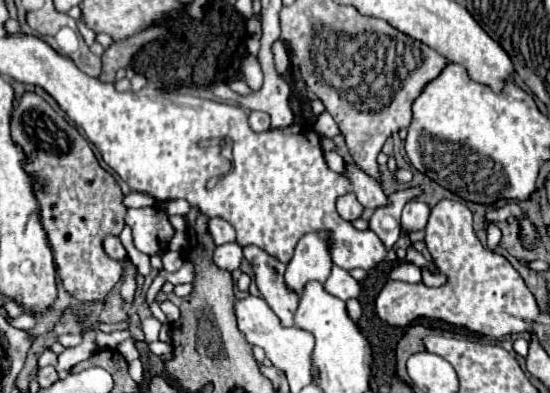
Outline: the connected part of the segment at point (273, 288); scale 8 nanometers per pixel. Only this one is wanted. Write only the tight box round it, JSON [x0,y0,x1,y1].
[244,245,300,327]

